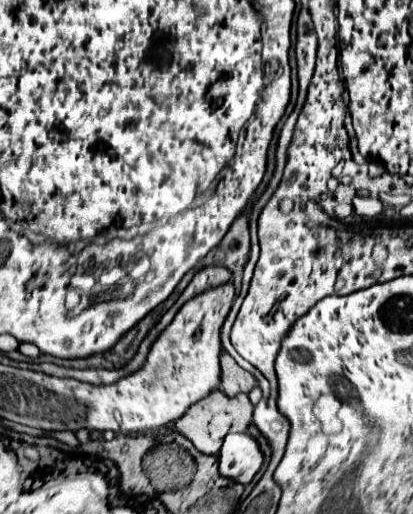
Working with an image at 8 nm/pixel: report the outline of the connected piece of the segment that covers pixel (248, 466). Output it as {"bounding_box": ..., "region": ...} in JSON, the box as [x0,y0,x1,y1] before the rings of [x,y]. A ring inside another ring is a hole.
{"bounding_box":[220,433,264,483],"region":[[[230,433],[220,449],[220,475],[232,477],[240,483],[250,483],[260,471],[264,455],[258,441],[248,433]]]}

